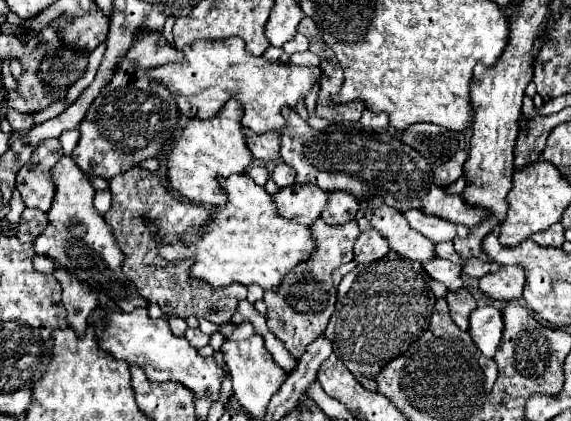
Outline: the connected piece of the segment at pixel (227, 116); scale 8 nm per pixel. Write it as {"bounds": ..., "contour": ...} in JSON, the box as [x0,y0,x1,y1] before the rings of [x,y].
{"bounds":[168,99,252,207],"contour":[[[230,99],[218,117],[212,119],[192,119],[168,155],[168,179],[174,191],[194,203],[210,203],[222,207],[226,203],[226,191],[220,187],[220,177],[230,177],[232,173],[244,173],[252,165],[252,153],[246,145],[246,135],[242,133],[244,107],[238,99]]]}

